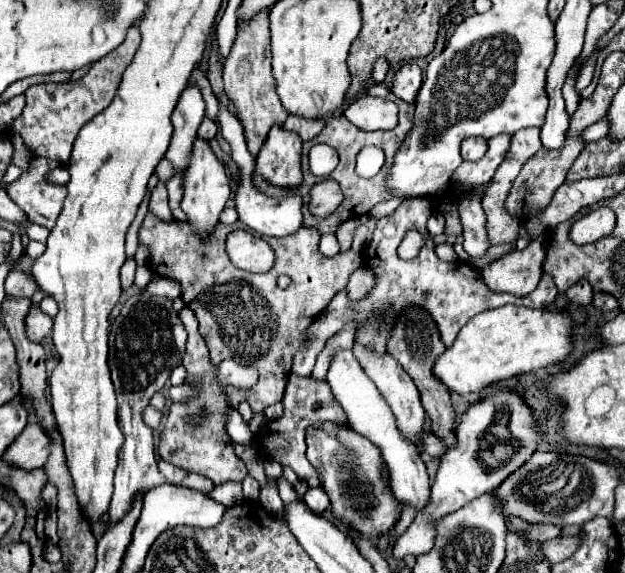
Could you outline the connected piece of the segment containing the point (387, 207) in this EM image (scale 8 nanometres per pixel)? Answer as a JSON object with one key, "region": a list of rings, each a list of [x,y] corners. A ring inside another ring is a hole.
{"region":[[[391,198],[391,200],[385,200],[385,202],[377,204],[375,208],[371,208],[371,210],[369,210],[369,216],[375,218],[375,220],[381,220],[383,216],[391,214],[399,204],[401,204],[401,200],[393,200],[393,198]]]}

